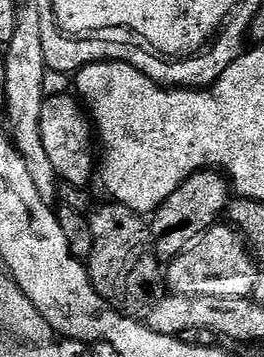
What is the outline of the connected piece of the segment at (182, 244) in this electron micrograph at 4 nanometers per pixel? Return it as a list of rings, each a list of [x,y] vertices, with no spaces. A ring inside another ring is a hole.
[[[216,170],[197,171],[167,201],[163,201],[151,219],[151,235],[155,247],[162,256],[181,254],[193,240],[200,237],[208,227],[218,222],[217,215],[224,216],[231,202],[231,187],[224,174]]]

